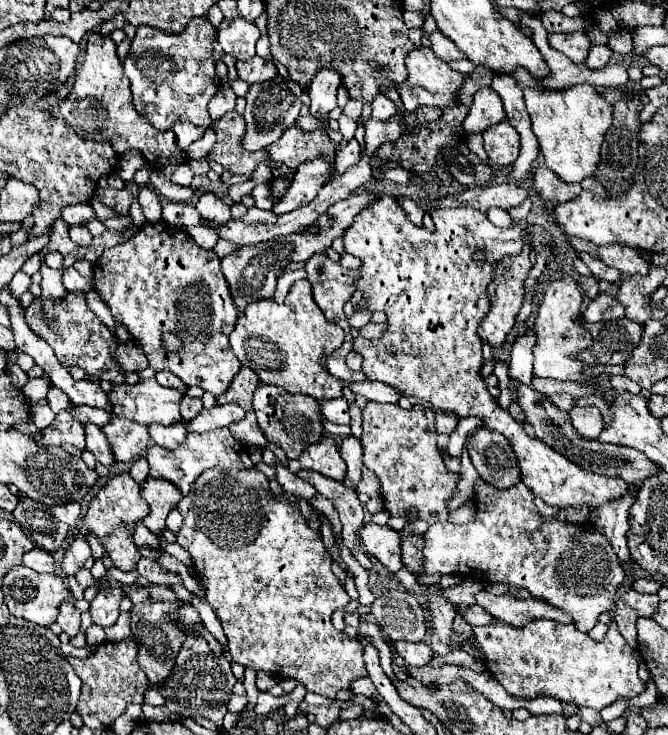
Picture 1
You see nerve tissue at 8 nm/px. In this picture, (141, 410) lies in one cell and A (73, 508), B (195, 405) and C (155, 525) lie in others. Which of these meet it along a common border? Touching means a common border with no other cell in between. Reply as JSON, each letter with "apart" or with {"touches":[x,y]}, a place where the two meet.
{"A":"apart","B":{"touches":[180,409]},"C":"apart"}

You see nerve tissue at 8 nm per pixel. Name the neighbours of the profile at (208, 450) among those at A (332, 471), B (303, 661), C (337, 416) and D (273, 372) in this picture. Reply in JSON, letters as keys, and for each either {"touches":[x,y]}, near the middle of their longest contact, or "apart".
{"A":"apart","B":{"touches":[216,468]},"C":"apart","D":"apart"}

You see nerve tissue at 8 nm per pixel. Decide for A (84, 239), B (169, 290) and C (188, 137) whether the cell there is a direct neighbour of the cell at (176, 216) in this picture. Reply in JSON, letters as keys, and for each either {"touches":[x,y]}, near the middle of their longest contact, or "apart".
{"A":"apart","B":{"touches":[171,224]},"C":"apart"}

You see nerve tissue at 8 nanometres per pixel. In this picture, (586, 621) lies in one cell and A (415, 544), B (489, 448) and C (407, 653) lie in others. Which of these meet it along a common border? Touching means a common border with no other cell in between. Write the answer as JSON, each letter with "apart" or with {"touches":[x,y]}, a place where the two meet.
{"A":{"touches":[423,554]},"B":{"touches":[498,487]},"C":"apart"}

